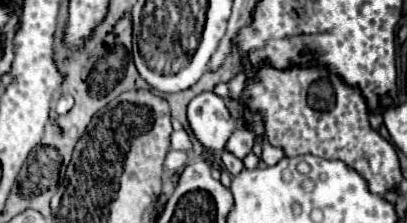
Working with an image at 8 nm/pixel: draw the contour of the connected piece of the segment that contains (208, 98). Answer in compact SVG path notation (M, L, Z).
M198 94L188 104L188 124L206 152L222 152L230 134L244 128L242 120L232 120L224 100L216 94Z

